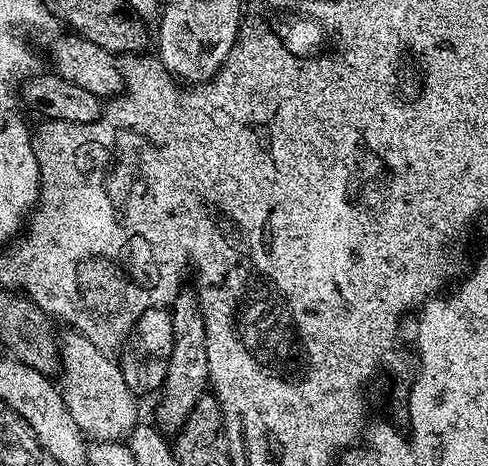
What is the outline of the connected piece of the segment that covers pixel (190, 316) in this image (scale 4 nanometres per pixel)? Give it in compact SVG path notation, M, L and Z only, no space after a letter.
M181 290L170 305L174 326L174 350L170 350L170 362L166 370L164 386L159 393L160 405L156 408L159 427L165 433L175 434L186 422L190 410L205 395L208 383L208 359L206 358L206 322L202 318L200 298L192 290Z

